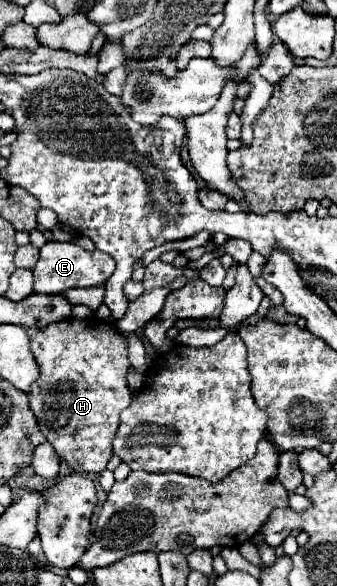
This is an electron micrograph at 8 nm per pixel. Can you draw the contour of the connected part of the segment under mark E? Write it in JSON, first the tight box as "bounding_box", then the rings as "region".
{"bounding_box":[34,242,114,294],"region":[[[46,242],[44,248],[40,248],[40,260],[36,264],[34,272],[34,292],[36,294],[60,294],[68,288],[90,288],[90,286],[102,286],[108,282],[114,270],[112,258],[100,250],[84,250],[78,244],[72,242]]]}

